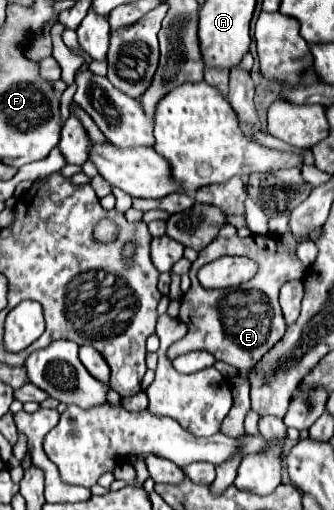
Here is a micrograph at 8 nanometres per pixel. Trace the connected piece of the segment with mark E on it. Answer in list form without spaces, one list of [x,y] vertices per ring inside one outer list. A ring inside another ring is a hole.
[[[224,224],[224,228],[218,232],[218,236],[198,252],[198,258],[194,260],[190,268],[190,290],[182,296],[180,306],[180,320],[188,326],[188,334],[170,346],[168,358],[174,360],[180,354],[192,352],[192,350],[206,350],[216,360],[222,360],[230,366],[234,366],[242,378],[248,376],[248,370],[260,362],[260,356],[264,356],[286,332],[282,310],[278,304],[278,290],[280,284],[286,280],[302,278],[304,270],[300,260],[292,260],[288,256],[288,250],[282,246],[282,242],[276,236],[248,236],[240,238],[236,234],[236,228],[232,224]],[[222,256],[246,256],[258,264],[258,274],[236,286],[236,288],[220,288],[220,290],[208,290],[204,288],[196,272],[206,264],[214,262]]]

